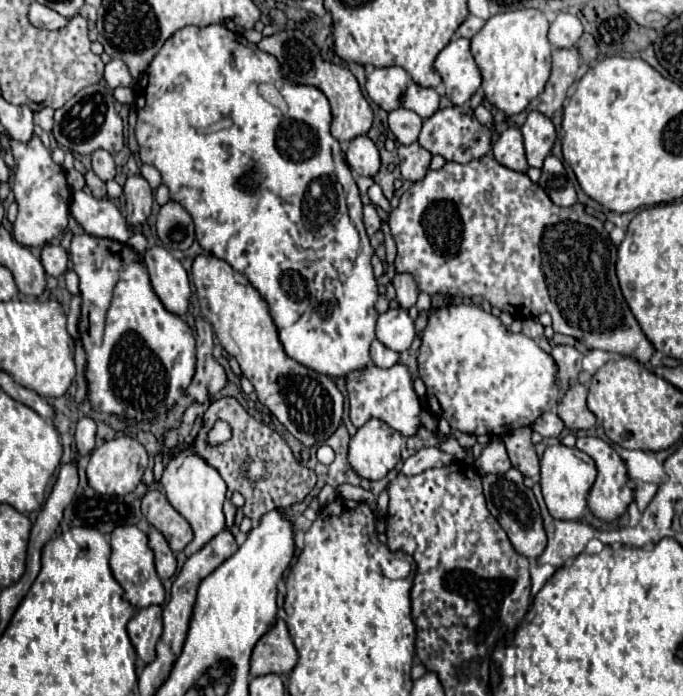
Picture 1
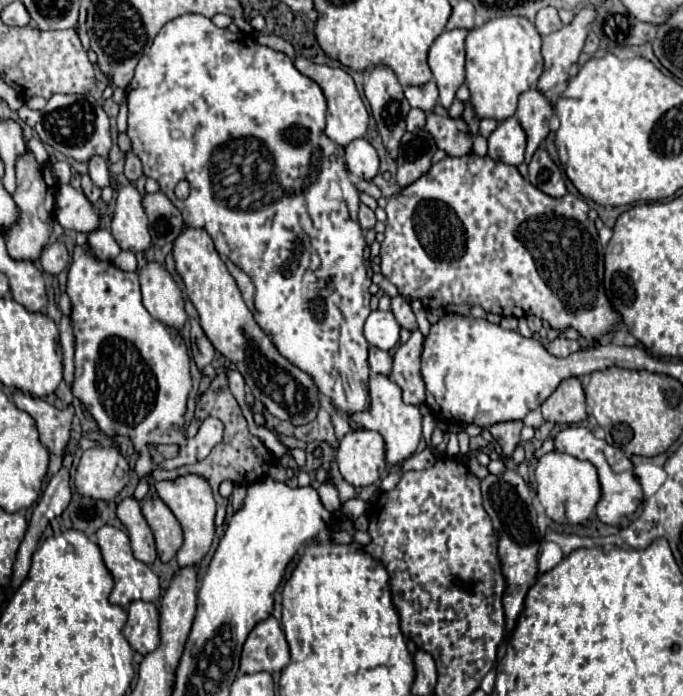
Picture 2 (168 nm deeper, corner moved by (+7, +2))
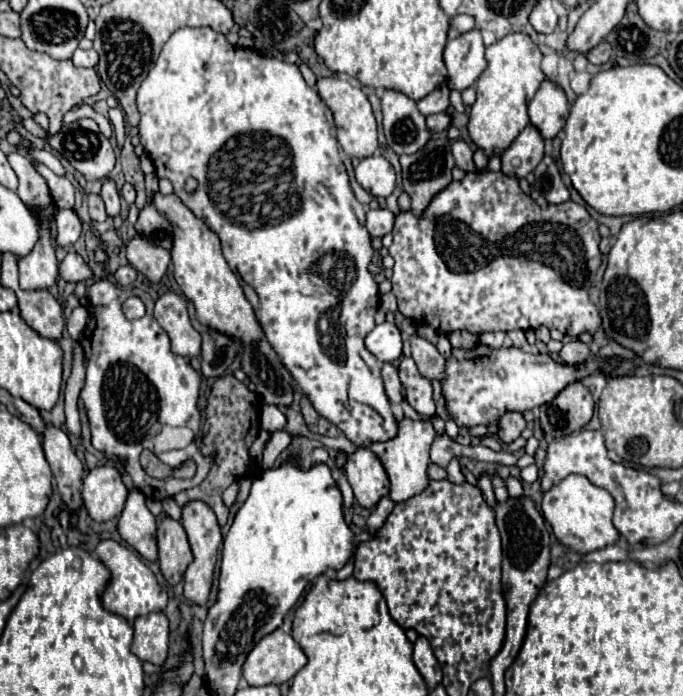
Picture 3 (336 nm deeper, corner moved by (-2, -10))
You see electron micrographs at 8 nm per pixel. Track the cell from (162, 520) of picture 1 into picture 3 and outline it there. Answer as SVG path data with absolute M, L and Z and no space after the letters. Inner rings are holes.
M170 516L162 518L158 524L158 554L160 570L168 584L178 584L192 562L190 544L182 524Z

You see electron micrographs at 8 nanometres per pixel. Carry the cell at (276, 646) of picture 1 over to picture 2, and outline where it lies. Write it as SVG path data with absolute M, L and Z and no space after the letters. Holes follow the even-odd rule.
M269 616L259 622L243 644L241 674L255 672L279 672L289 664L289 644L281 630L281 624Z

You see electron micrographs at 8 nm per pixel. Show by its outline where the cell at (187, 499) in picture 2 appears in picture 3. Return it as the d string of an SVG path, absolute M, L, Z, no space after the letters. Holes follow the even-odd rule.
M190 500L184 508L182 508L182 526L188 534L188 542L192 546L192 554L194 560L188 566L186 574L184 574L184 596L196 604L206 604L208 596L210 596L210 588L212 588L212 580L214 580L214 566L218 560L218 546L222 544L222 534L220 534L220 526L216 520L214 510L202 502L202 500Z

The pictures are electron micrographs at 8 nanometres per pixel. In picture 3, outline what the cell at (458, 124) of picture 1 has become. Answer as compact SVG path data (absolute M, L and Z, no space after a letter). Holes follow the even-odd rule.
M454 140L452 142L452 154L454 154L454 160L456 160L458 168L462 168L464 172L476 170L474 160L472 160L472 148L464 140Z

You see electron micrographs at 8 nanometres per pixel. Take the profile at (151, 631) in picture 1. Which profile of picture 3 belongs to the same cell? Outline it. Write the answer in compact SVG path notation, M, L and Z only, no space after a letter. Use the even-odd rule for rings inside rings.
M162 612L136 618L132 652L144 662L164 664L168 656L168 618Z

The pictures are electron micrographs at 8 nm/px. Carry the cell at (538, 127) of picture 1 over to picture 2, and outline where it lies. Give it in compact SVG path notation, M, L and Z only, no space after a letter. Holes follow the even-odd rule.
M529 88L519 96L519 108L517 108L517 118L527 134L527 152L525 152L524 162L529 164L533 152L545 140L549 134L549 120L551 120L553 108L547 102L545 94L539 92L537 88Z

